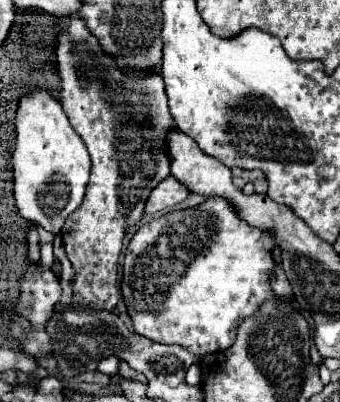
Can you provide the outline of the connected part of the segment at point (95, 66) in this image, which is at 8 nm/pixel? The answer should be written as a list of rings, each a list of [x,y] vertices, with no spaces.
[[[80,17],[68,19],[66,29],[60,31],[56,65],[60,75],[60,105],[66,117],[70,119],[72,127],[76,129],[76,133],[86,143],[92,159],[92,171],[90,171],[90,181],[86,187],[84,201],[74,213],[70,213],[60,233],[66,255],[76,271],[72,301],[80,305],[88,303],[96,309],[112,311],[120,299],[116,289],[116,265],[118,265],[124,233],[128,227],[140,221],[150,191],[170,175],[170,155],[166,151],[166,145],[168,145],[168,135],[176,133],[178,129],[174,125],[174,119],[170,117],[168,97],[160,71],[150,69],[150,73],[130,77],[126,69],[118,69],[118,65],[114,65],[114,59],[110,61],[110,55],[102,49],[102,45],[98,45],[98,39],[86,29]]]

